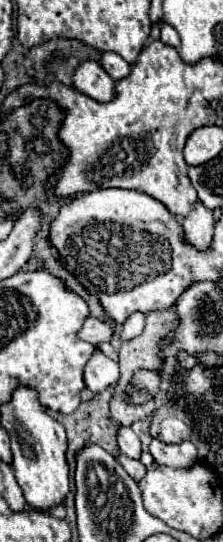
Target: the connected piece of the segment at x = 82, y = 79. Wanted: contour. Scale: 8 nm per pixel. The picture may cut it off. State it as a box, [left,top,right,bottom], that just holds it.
[72,60,114,102]

